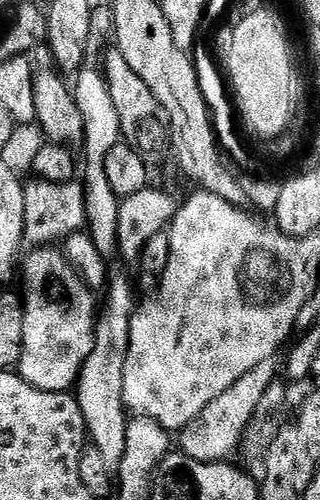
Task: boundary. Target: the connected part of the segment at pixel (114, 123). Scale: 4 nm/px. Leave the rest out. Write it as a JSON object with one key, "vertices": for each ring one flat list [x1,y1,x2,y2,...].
{"vertices":[[84,66,76,74,73,81,73,92,78,110,81,111,83,123,83,151,85,151,85,171,81,177,86,199,87,232,90,234,94,246,105,258,110,258,118,250,117,215,119,214,120,198,117,197,106,178,105,159,113,147,120,144,122,133,117,107,109,96,108,85,104,81,102,72,94,66]]}

